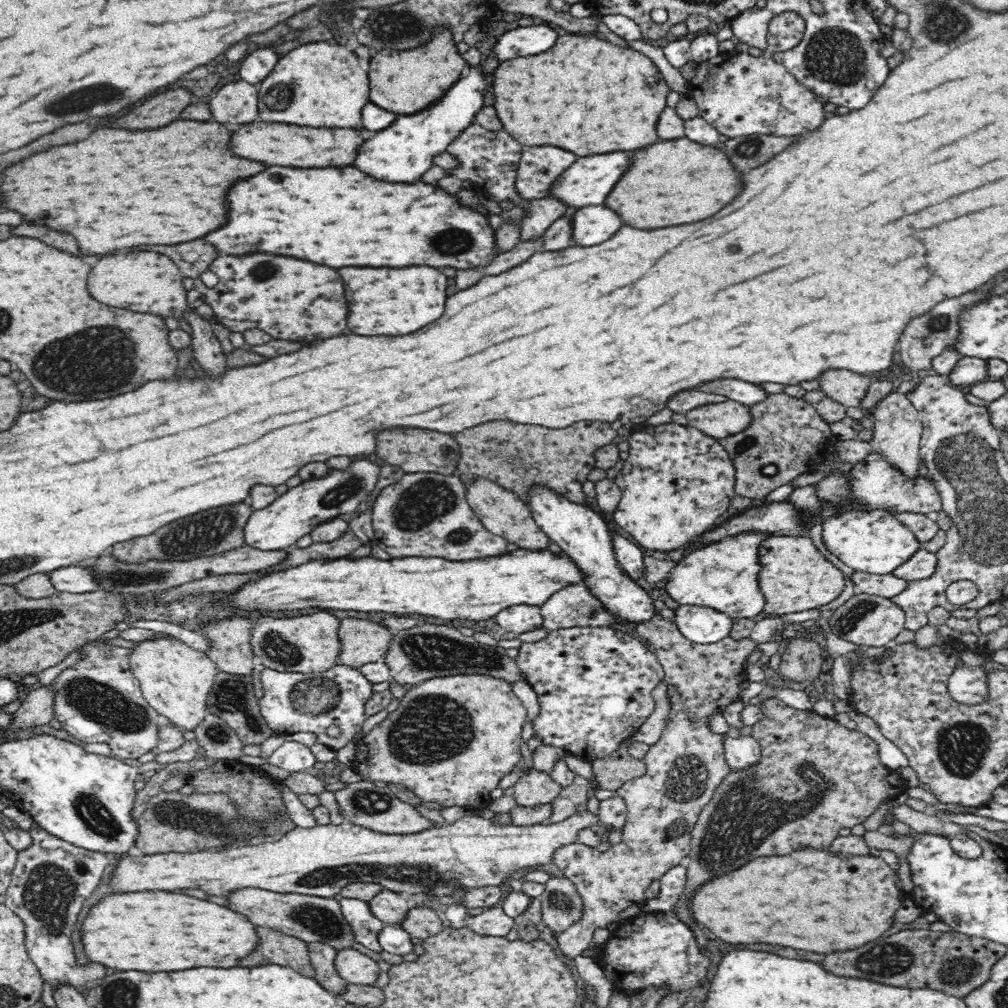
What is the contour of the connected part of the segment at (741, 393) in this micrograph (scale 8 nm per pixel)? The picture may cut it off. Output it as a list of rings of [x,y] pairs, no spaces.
[[[712,380],[710,384],[700,384],[700,388],[704,388],[710,394],[726,396],[734,402],[744,404],[744,406],[752,406],[752,404],[756,404],[768,396],[756,384],[750,384],[744,380]]]

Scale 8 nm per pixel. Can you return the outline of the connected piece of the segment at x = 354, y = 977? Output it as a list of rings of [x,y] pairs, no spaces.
[[[352,947],[338,949],[333,965],[346,984],[371,985],[380,972],[376,961]]]

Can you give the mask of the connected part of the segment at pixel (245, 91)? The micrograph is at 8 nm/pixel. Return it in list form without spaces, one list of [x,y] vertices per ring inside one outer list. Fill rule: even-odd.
[[[244,80],[226,84],[214,94],[210,108],[220,124],[254,122],[258,118],[258,87]]]

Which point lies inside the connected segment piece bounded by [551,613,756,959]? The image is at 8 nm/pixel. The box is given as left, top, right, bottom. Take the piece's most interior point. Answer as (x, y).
(683, 768)

